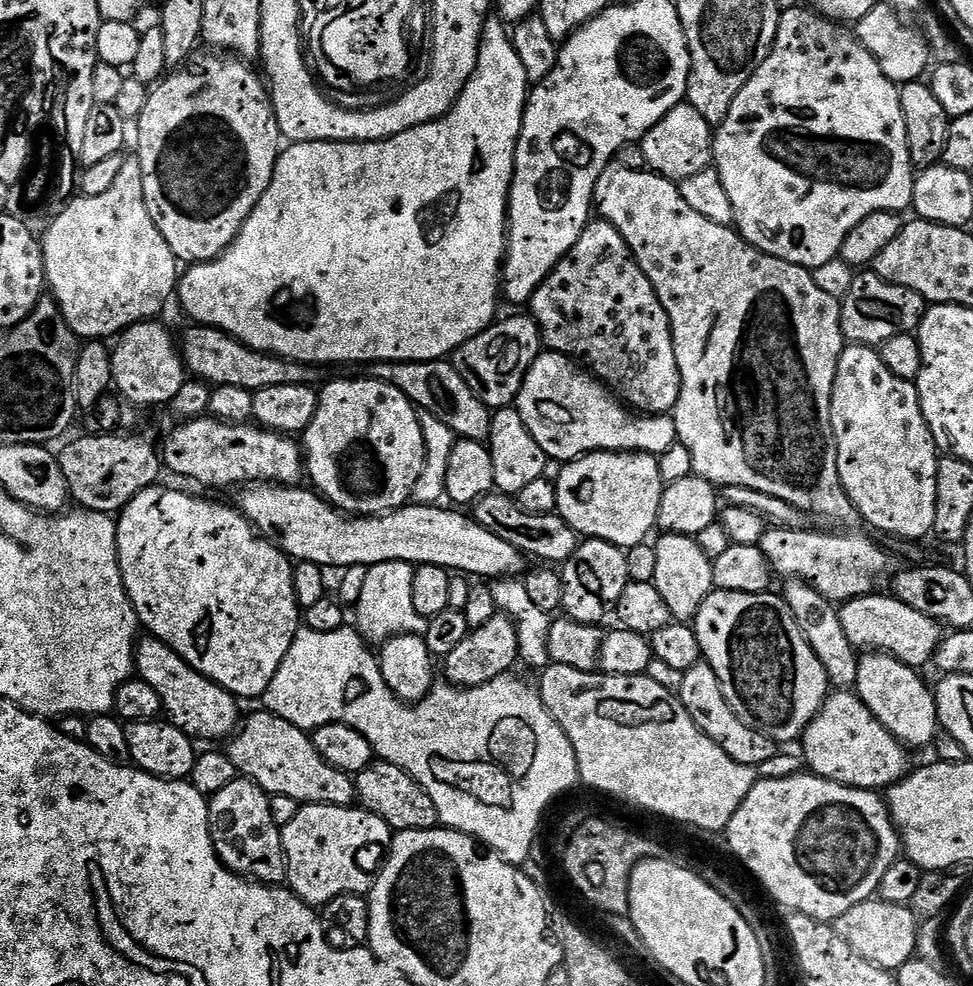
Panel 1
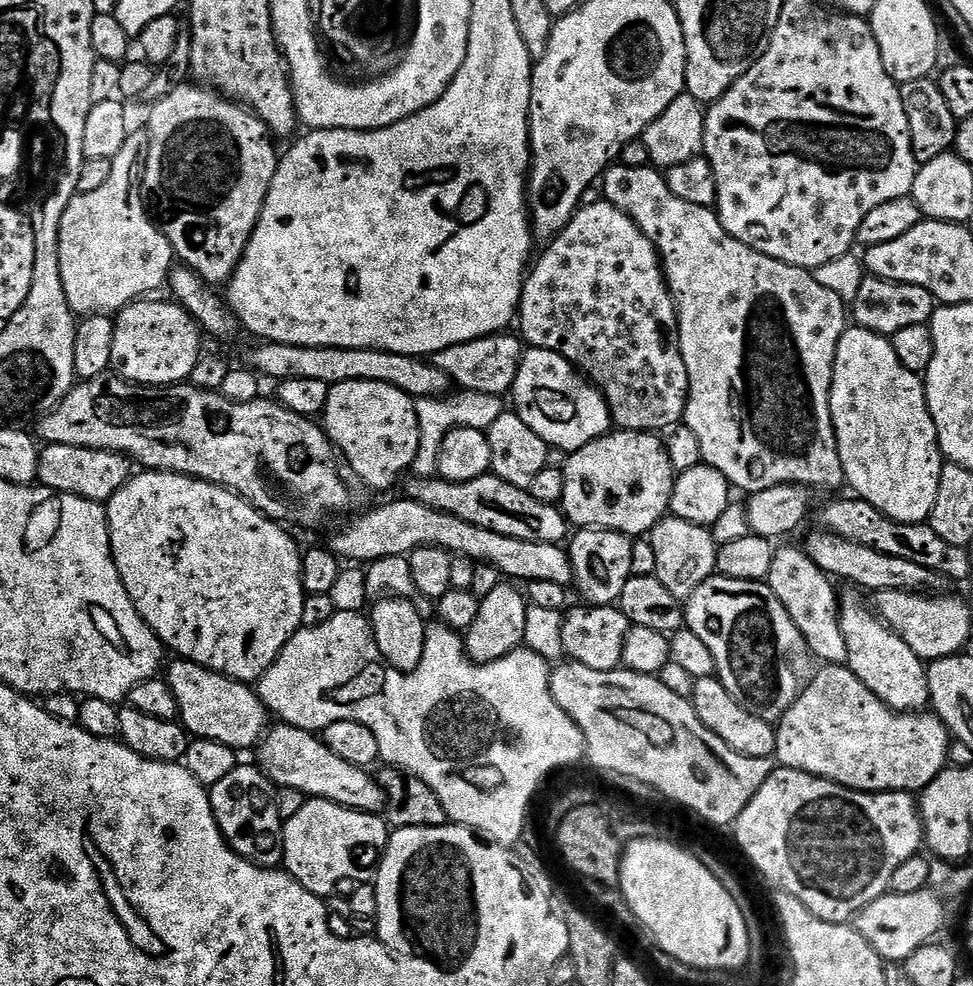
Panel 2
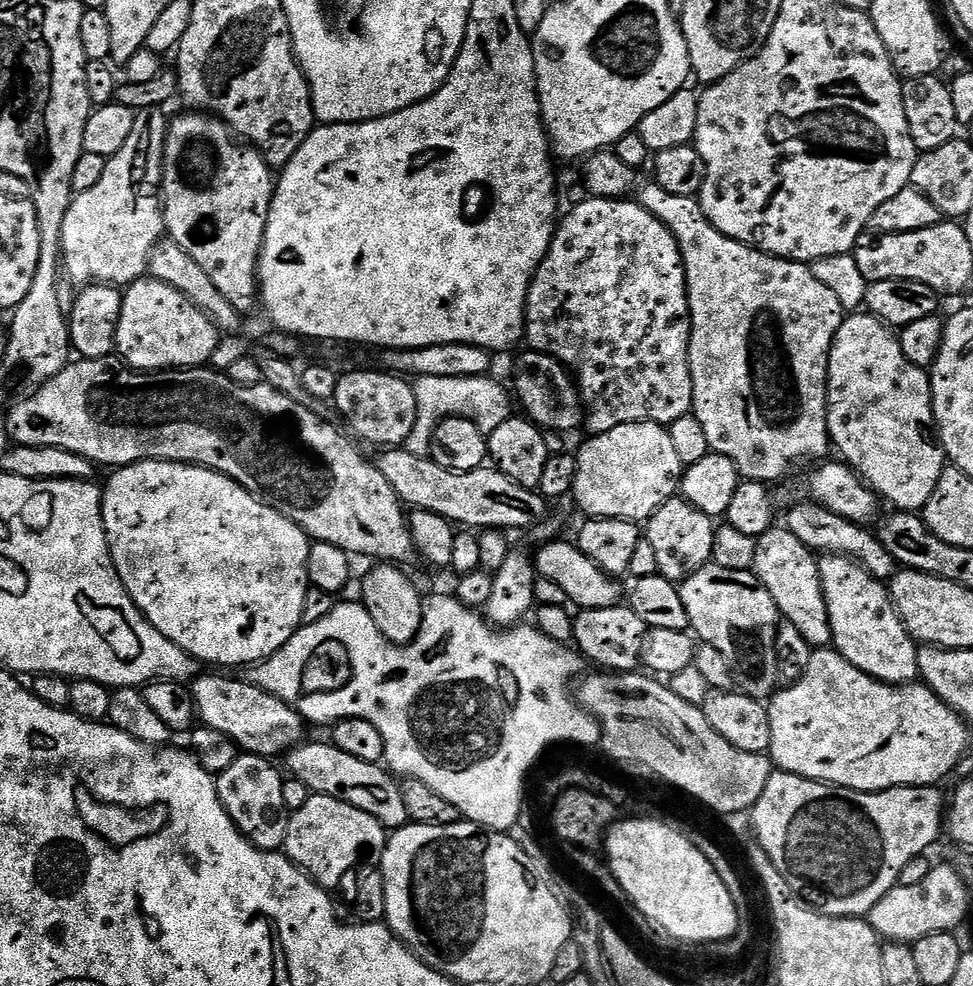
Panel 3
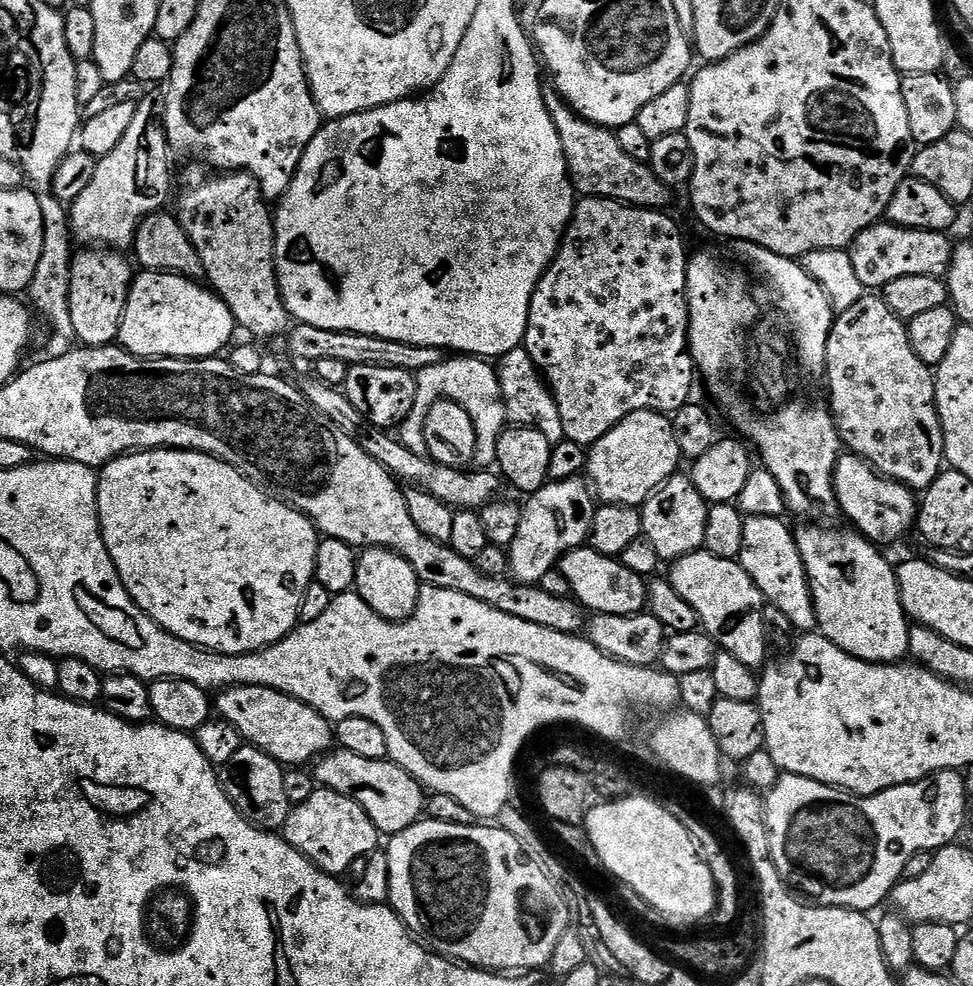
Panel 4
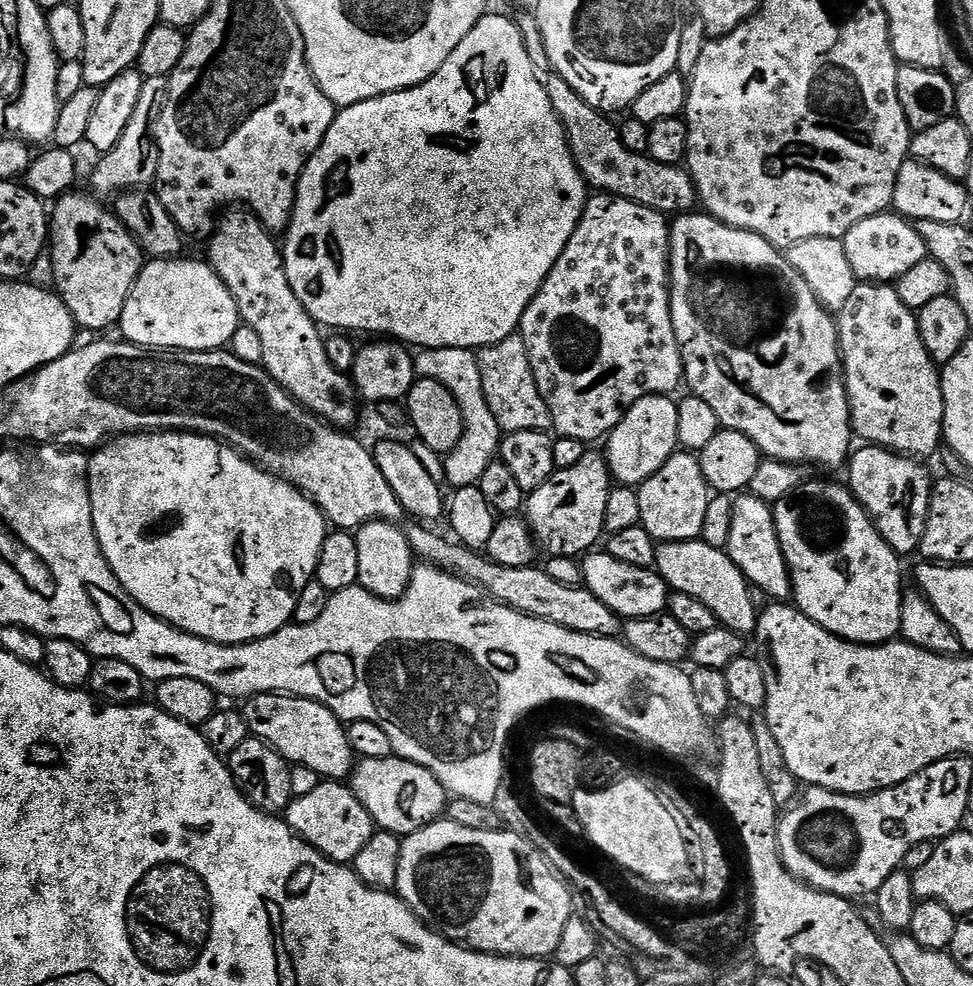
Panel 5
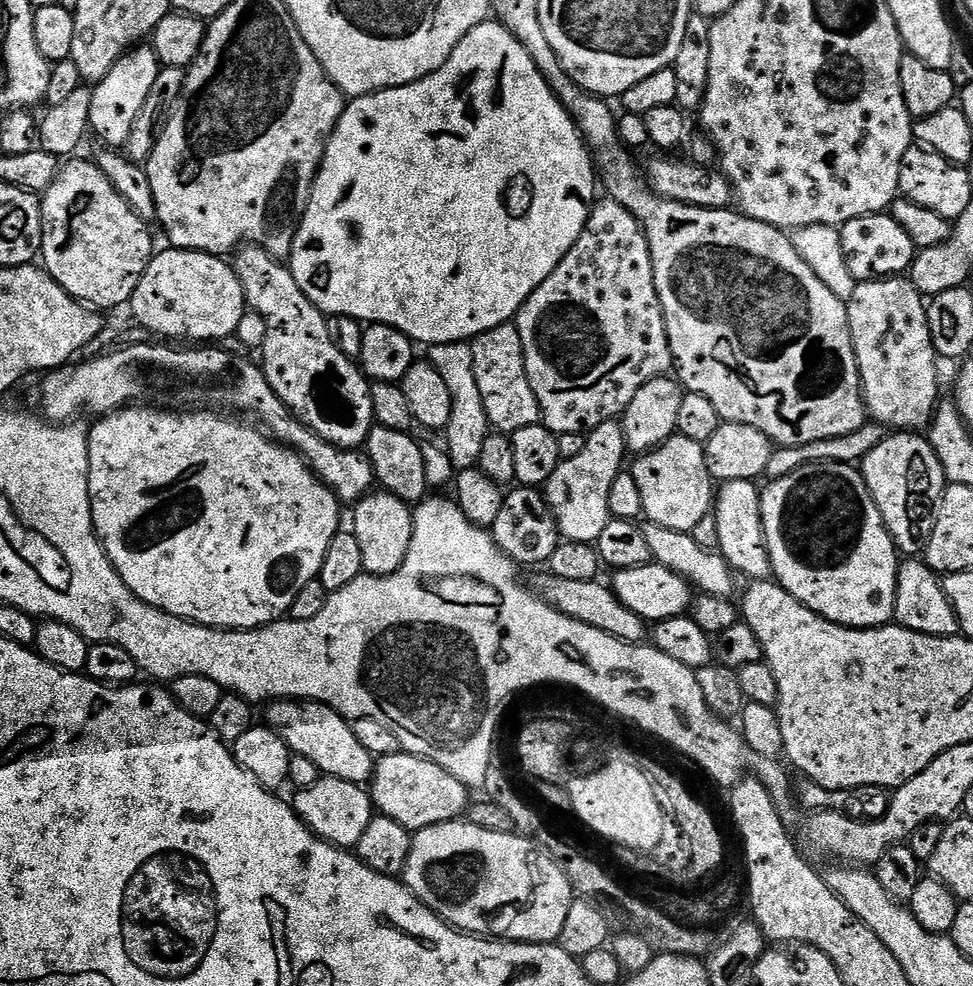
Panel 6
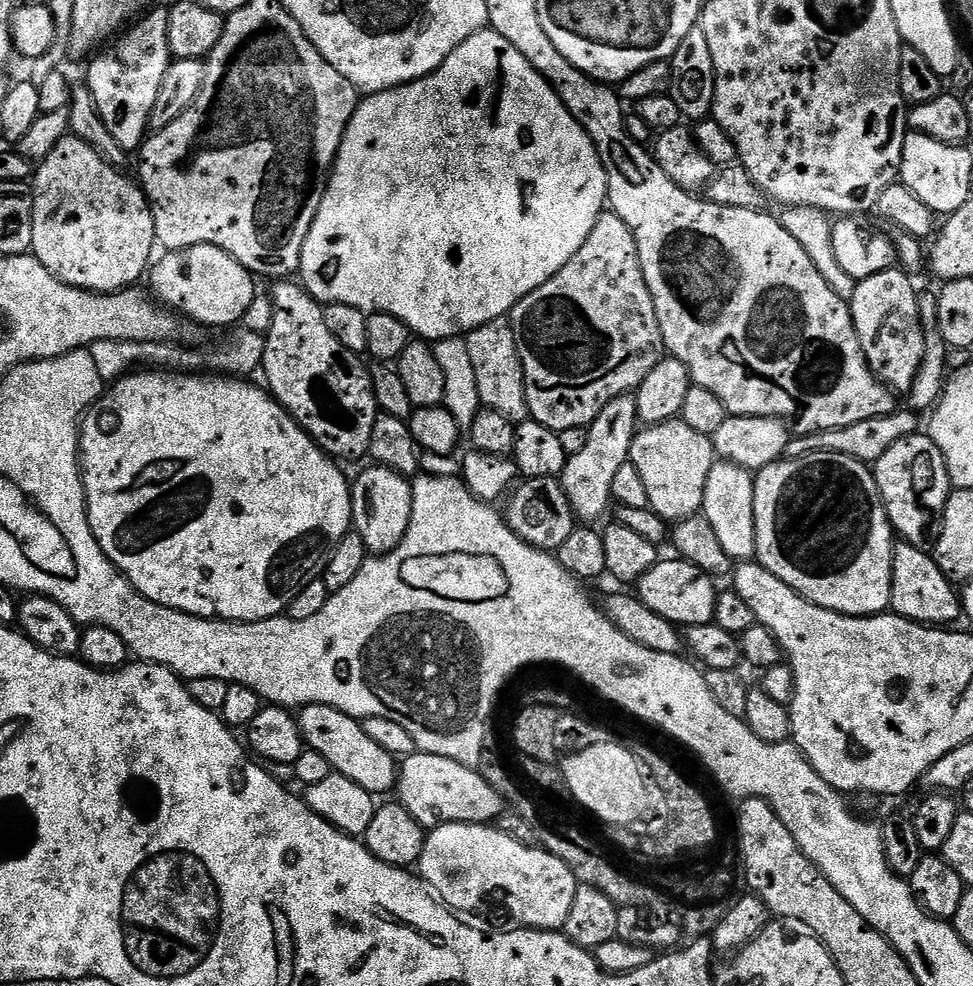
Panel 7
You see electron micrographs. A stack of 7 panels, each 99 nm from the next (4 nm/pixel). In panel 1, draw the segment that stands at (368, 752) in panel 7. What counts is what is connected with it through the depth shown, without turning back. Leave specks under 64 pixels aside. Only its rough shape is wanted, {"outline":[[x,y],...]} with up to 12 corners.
{"outline":[[148,634],[137,643],[169,724],[227,741],[237,697]]}

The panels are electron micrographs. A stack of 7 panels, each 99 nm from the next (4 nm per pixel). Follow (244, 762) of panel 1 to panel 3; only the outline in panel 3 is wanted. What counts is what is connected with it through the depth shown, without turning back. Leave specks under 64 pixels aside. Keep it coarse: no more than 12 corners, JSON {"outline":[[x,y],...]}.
{"outline":[[331,742],[287,753],[291,779],[370,814],[409,823],[401,781]]}

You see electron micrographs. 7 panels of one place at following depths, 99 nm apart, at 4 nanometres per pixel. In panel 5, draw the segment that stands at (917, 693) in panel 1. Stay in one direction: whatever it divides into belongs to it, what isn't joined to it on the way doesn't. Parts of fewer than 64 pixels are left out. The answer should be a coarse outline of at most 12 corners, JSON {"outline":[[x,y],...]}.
{"outline":[[843,483],[774,505],[792,600],[855,644],[900,636],[901,557]]}

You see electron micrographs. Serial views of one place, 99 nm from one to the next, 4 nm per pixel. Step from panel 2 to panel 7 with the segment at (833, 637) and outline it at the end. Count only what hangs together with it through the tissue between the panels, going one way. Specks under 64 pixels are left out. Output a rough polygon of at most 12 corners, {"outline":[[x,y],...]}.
{"outline":[[717,459],[702,514],[734,562],[756,554],[748,469]]}

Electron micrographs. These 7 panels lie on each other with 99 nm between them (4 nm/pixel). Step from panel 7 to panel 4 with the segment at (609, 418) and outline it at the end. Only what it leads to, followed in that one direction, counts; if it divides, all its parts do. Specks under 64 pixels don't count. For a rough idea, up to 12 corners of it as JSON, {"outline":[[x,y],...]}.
{"outline":[[584,478],[527,497],[506,549],[511,579],[539,585],[589,543],[597,497]]}

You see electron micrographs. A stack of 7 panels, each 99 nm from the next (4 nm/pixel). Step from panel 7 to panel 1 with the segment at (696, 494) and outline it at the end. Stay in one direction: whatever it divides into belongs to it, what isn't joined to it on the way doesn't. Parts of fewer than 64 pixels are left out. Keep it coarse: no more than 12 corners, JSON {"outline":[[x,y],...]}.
{"outline":[[695,536],[654,544],[651,584],[673,621],[695,621],[714,591],[712,559]]}

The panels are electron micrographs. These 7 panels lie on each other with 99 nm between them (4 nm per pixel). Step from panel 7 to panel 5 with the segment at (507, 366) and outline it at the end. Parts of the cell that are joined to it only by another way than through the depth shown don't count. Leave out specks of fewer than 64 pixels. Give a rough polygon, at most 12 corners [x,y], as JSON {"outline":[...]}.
{"outline":[[519,333],[479,349],[501,433],[548,432],[552,415]]}

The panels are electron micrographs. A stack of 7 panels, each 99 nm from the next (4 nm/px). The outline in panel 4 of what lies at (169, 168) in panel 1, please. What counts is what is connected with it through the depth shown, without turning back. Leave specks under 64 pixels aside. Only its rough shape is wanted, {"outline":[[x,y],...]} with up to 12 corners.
{"outline":[[250,172],[212,174],[178,219],[252,336],[290,317],[276,226]]}

